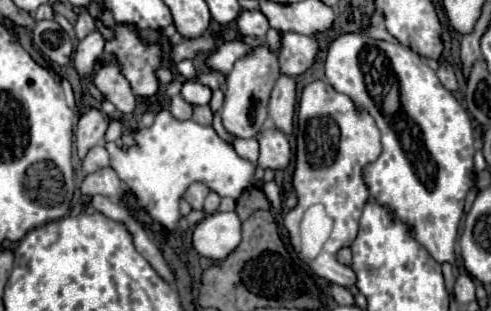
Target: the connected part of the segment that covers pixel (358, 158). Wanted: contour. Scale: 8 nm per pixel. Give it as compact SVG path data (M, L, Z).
M314 80L304 86L298 106L296 132L296 166L292 186L298 196L296 208L284 216L284 226L290 234L292 248L300 254L300 218L312 204L324 204L334 220L334 228L320 254L314 260L304 260L312 272L332 284L350 288L356 276L350 266L342 266L336 258L342 248L342 238L356 238L360 214L370 198L370 188L364 182L364 166L374 162L382 152L380 132L366 108L358 108L346 94L336 92L324 80Z

